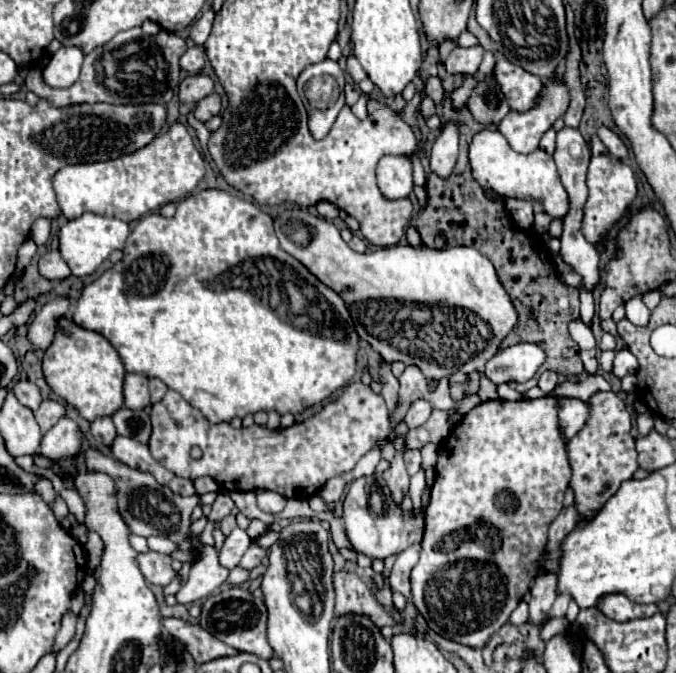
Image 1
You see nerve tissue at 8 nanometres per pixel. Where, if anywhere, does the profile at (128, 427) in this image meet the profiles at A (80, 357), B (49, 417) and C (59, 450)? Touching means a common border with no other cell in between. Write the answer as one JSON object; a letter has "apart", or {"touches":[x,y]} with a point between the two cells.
{"A":{"touches":[116,411]},"B":"apart","C":"apart"}

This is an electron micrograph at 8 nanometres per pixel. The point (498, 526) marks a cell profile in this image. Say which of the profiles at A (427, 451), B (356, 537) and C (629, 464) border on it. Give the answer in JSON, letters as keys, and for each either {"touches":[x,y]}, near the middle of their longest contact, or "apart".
{"A":{"touches":[438,456]},"B":{"touches":[423,527]},"C":{"touches":[569,464]}}

